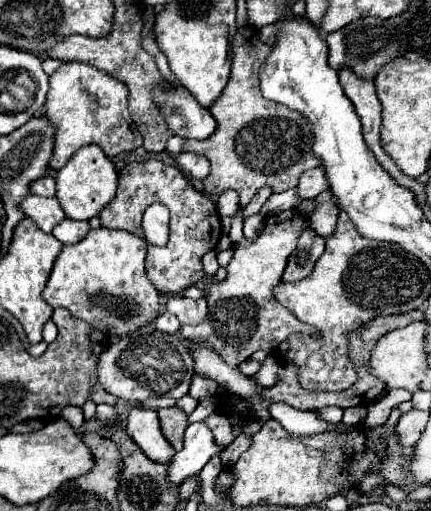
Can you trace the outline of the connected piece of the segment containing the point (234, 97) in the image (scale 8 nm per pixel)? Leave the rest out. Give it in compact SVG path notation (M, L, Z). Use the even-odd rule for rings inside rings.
M240 27L230 47L232 75L222 95L210 107L210 113L216 119L216 131L204 141L186 139L182 151L194 151L208 157L210 175L202 181L208 195L220 195L226 189L234 189L240 195L240 205L246 205L260 187L268 185L274 193L294 189L298 177L304 171L318 167L320 161L310 151L312 133L308 121L298 111L268 101L260 93L258 69L272 47L262 43L258 33L250 27Z

